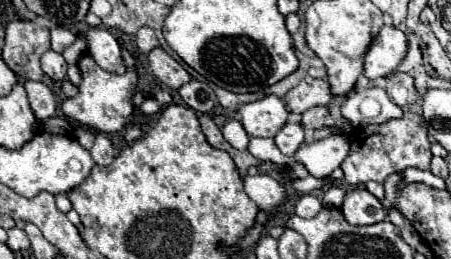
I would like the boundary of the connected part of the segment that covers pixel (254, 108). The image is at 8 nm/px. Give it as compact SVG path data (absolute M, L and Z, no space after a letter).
M266 96L258 102L244 104L240 110L240 122L248 136L272 138L286 124L288 110L278 96Z

